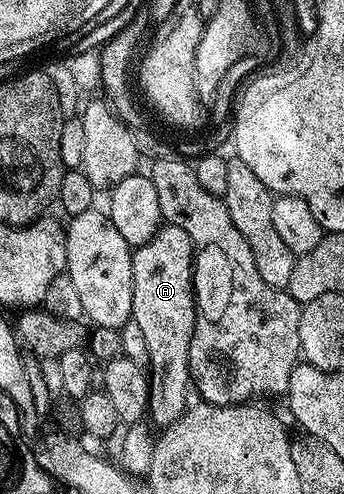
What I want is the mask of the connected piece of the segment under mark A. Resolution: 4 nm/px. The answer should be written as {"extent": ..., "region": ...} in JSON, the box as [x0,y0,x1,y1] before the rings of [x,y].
{"extent":[131,226,196,428],"region":[[[161,226],[157,235],[155,235],[149,243],[135,248],[132,253],[132,317],[131,320],[138,323],[139,328],[143,330],[143,336],[147,344],[147,352],[150,353],[150,375],[154,390],[149,396],[150,417],[159,425],[159,428],[169,427],[175,419],[178,418],[183,411],[189,406],[188,391],[190,395],[190,376],[188,374],[188,354],[190,353],[190,337],[194,333],[194,325],[196,324],[196,296],[192,289],[192,269],[194,266],[194,252],[192,242],[190,241],[190,233],[186,233],[186,229],[178,229],[177,227]]]}

